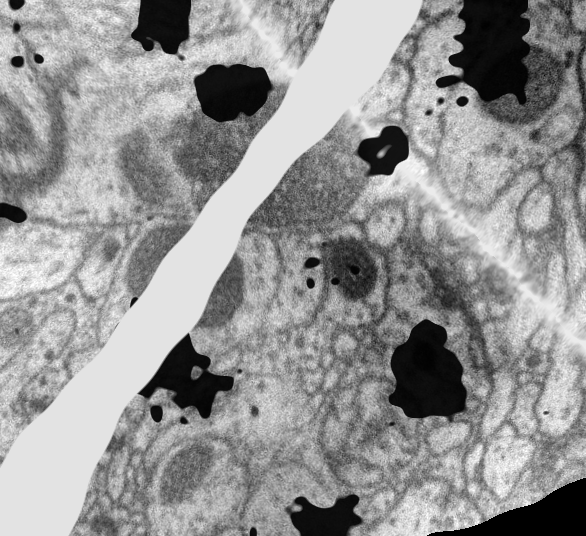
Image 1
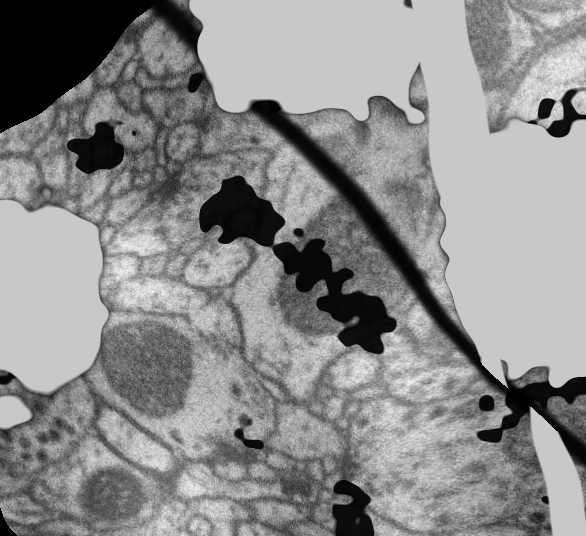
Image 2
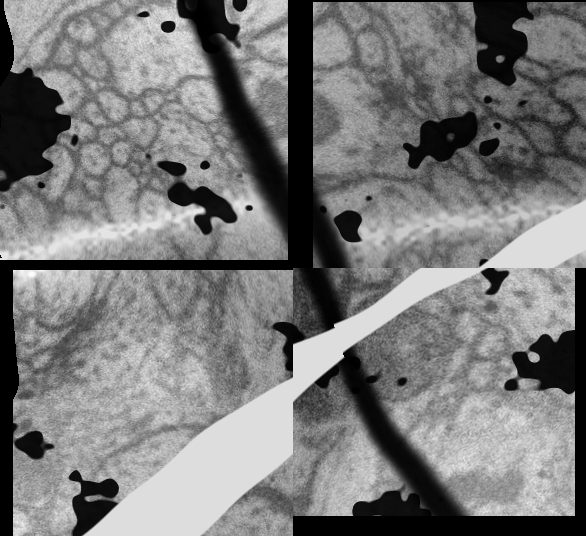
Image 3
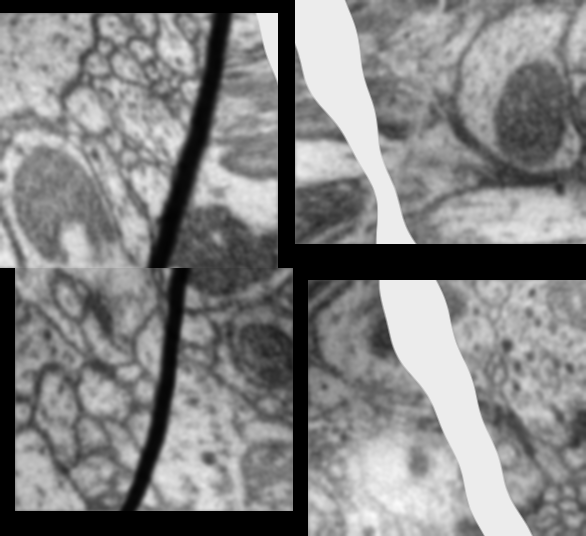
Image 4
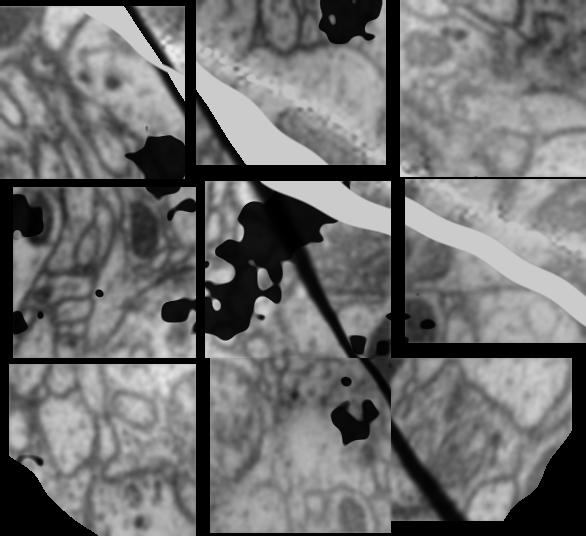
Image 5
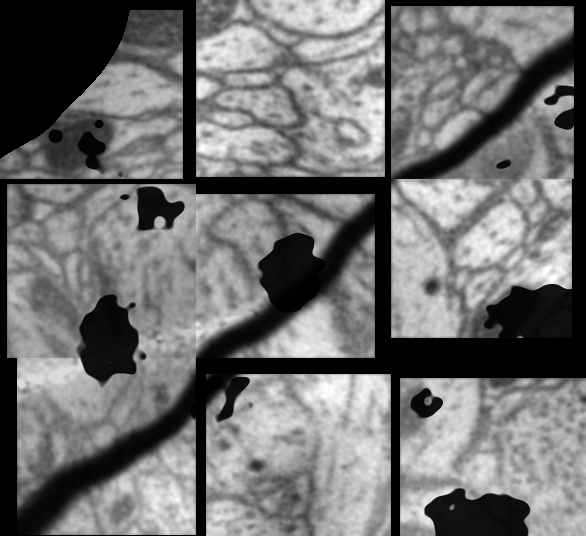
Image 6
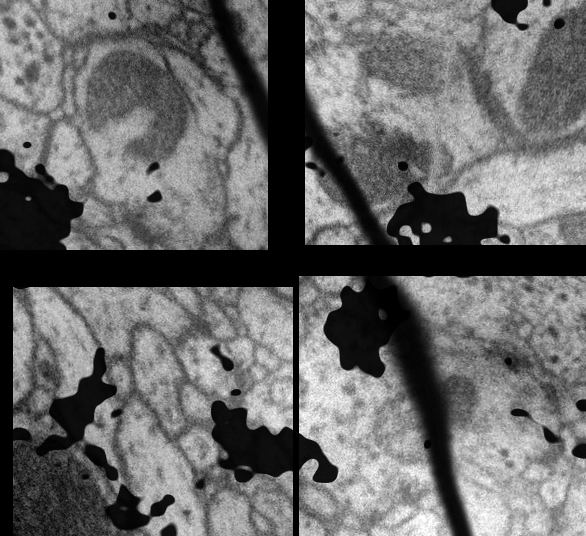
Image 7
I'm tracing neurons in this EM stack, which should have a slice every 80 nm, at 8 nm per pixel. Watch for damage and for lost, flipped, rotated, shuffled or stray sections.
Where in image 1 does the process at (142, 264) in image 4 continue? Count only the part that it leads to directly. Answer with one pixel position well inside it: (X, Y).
(450, 43)

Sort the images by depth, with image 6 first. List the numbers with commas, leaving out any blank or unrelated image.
6, 3, 7, 4, 2, 5, 1

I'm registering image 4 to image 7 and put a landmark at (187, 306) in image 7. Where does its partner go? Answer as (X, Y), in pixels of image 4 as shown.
(97, 357)

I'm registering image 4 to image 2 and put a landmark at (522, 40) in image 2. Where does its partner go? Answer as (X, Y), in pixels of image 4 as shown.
(562, 151)

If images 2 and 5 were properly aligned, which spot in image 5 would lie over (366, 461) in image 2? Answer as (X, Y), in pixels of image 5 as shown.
(175, 292)

